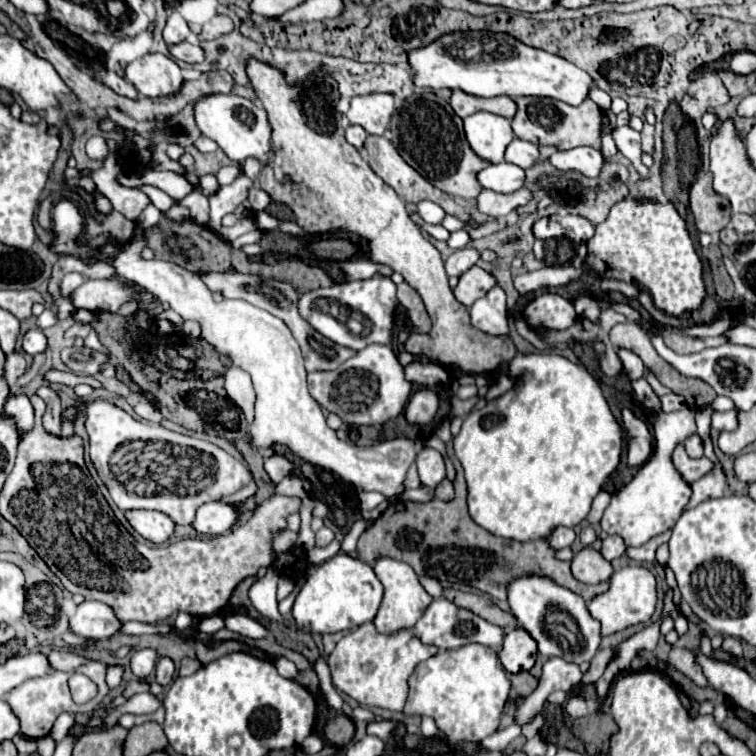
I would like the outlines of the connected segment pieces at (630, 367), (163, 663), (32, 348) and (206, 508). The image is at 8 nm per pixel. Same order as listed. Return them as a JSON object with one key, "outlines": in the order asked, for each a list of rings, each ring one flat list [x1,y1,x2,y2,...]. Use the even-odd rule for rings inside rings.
{"outlines":[[[619,349,619,353,621,353,621,361,623,361,623,371,627,373,627,377,631,381,641,379,645,375,645,371,647,371,641,357,635,355,633,351,625,351,625,349]],[[161,657,161,659,157,661,155,673,157,673,157,683,159,683,159,685,163,685,163,687,167,687,167,685,173,681,173,677,175,677,175,667,173,667,173,661,171,661,171,659]],[[31,329,31,331,23,337,23,349,25,349,25,353,29,353,29,355,45,353,45,351,47,351,47,337,43,335,43,331]],[[205,503,197,509,195,519,193,519,193,529,201,535,223,535,225,531,229,531,233,527,233,523,237,521,237,509,233,505,227,503]]]}

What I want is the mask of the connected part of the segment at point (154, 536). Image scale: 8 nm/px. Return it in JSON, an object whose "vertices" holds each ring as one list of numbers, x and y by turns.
{"vertices":[[127,511,125,517,141,537,153,543,165,543,175,527,175,523,161,511]]}

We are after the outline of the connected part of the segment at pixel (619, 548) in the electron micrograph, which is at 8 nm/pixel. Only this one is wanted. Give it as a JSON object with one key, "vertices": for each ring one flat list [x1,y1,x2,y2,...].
{"vertices":[[609,535,603,539,603,549,601,549,601,555,607,559,607,561,613,561,617,557,621,557,625,553,625,543,621,537,615,537,615,535]]}

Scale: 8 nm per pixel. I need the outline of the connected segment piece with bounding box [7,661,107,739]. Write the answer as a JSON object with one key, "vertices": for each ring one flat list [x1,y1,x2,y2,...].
{"vertices":[[91,661,91,665,83,665,79,667,81,673,89,675,97,685,99,685,99,695,95,699,91,699,89,703,83,703,83,705,77,705,71,697,71,691,69,691,69,685,67,685,67,679,71,677,71,673,63,673,63,671,55,671,55,673,47,673,47,677,37,677,37,679,31,679,31,681,25,681,23,685,19,685,19,689,13,689,7,697,7,703,11,705,11,709,15,709,15,713,19,713,19,719,21,719,21,733,31,737,31,739,41,739,41,737,47,737,51,733,51,727,55,723,55,719,61,715,61,713,87,713,91,715,105,699,107,695,107,687,105,687,105,663,101,661]]}

